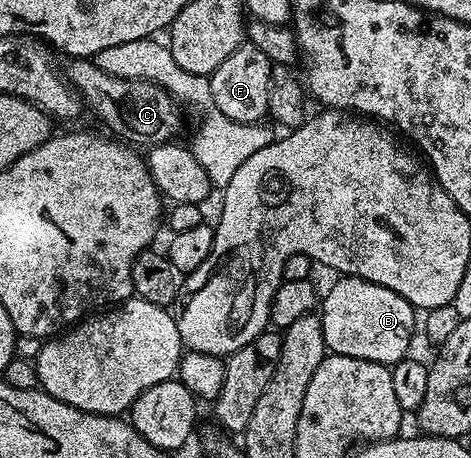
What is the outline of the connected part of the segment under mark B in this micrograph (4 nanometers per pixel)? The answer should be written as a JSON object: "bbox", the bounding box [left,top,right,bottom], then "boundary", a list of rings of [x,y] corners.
{"bbox":[320,276,415,368],"boundary":[[[342,276],[330,286],[330,291],[320,298],[320,317],[324,328],[324,344],[331,354],[352,356],[356,360],[372,360],[381,366],[393,368],[401,358],[411,353],[410,341],[414,338],[415,303],[404,300],[392,288],[384,288],[380,284],[372,284],[372,280]]]}

